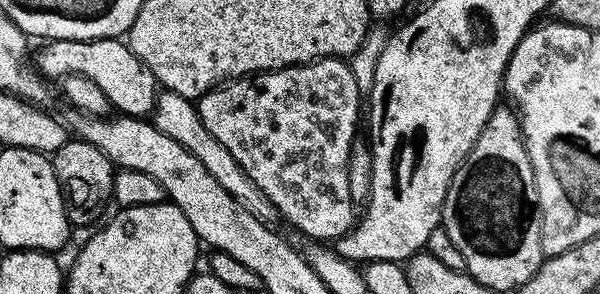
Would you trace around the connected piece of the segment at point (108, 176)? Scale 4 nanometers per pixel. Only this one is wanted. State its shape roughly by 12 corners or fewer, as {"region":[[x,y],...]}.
{"region":[[80,139],[51,160],[70,226],[113,201],[113,162]]}

